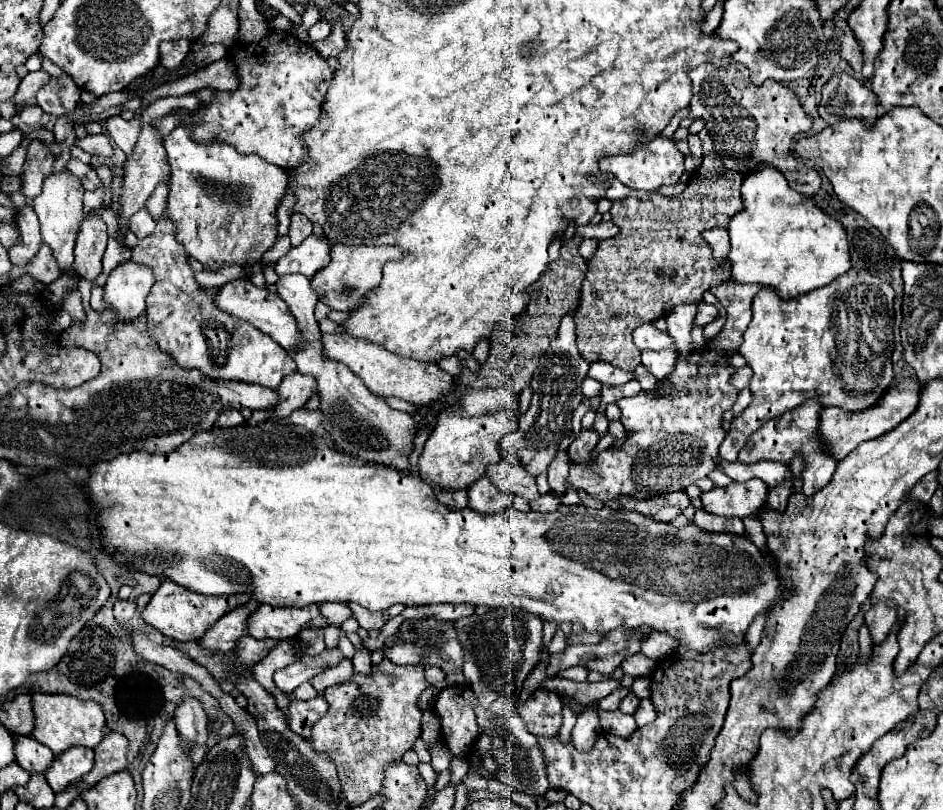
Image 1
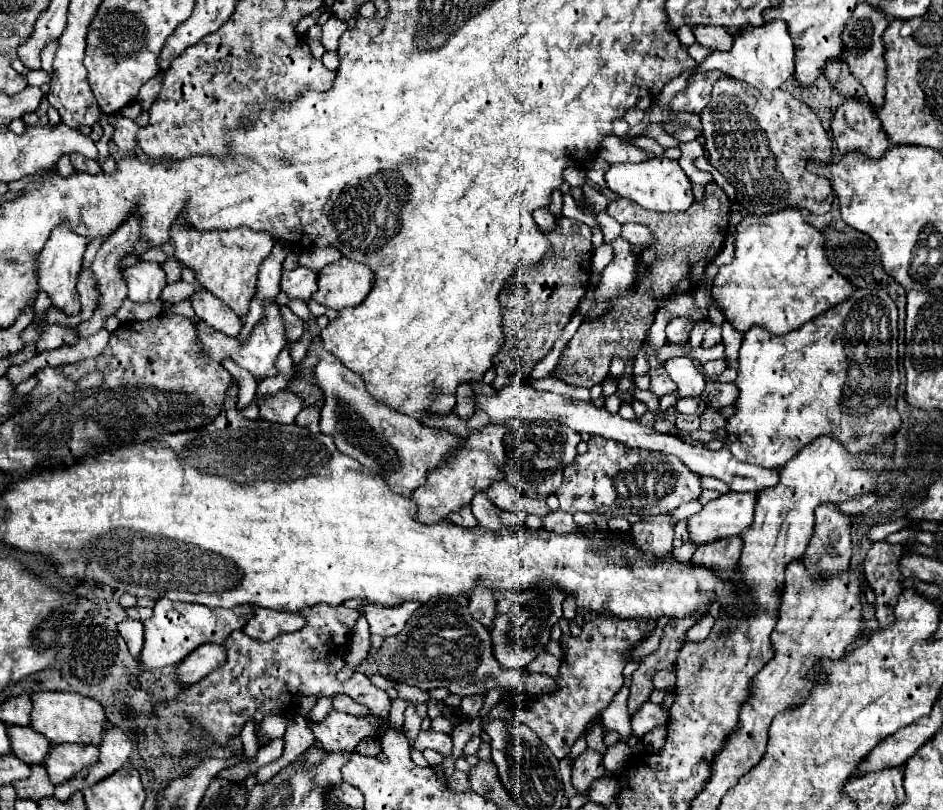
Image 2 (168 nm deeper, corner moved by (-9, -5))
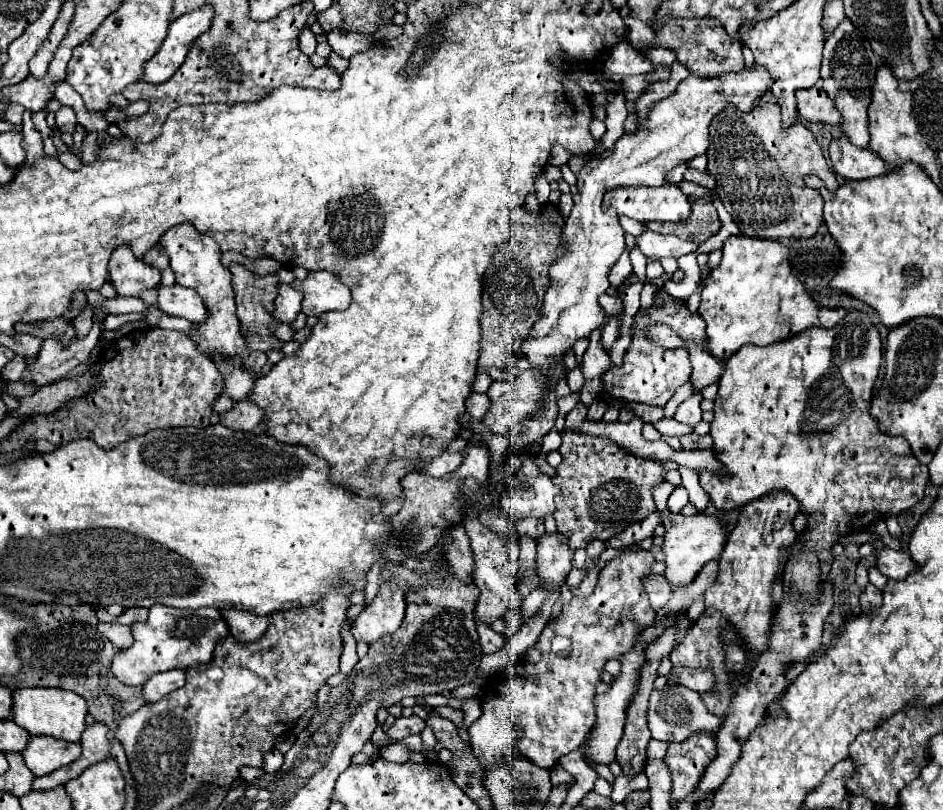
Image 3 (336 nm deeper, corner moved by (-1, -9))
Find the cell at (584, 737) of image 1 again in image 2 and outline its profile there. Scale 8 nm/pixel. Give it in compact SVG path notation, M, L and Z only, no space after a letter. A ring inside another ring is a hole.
M588 748L572 764L572 786L580 794L588 792L590 784L604 774L606 774L606 770L604 770L604 764L602 764L602 756Z

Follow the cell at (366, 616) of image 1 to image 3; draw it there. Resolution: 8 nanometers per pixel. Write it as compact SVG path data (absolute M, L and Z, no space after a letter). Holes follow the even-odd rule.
M382 582L374 602L366 606L364 612L352 622L352 634L356 640L372 644L382 634L391 634L398 630L404 614L404 592L392 582Z

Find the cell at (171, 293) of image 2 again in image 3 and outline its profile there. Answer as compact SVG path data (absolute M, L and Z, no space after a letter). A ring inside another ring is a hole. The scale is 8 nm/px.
M116 296L116 298L108 300L104 308L106 308L108 314L126 314L126 312L146 312L146 310L150 310L150 306L146 306L144 300L140 300L140 298L122 298L122 296Z

